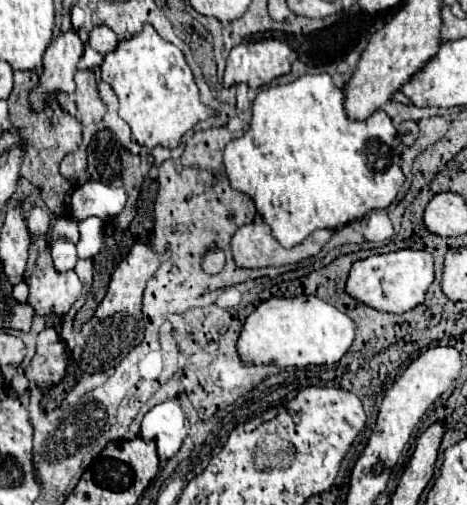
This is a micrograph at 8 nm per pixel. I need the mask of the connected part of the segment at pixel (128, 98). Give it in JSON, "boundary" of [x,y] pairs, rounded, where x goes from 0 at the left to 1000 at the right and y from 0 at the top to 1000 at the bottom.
{"boundary":[[[308,50],[283,77],[257,81],[253,93],[223,113],[214,141],[218,156],[240,168],[253,188],[257,232],[278,248],[296,287],[317,295],[334,287],[373,295],[385,271],[433,236],[428,180],[394,105],[377,89],[351,81],[325,50]]]}

